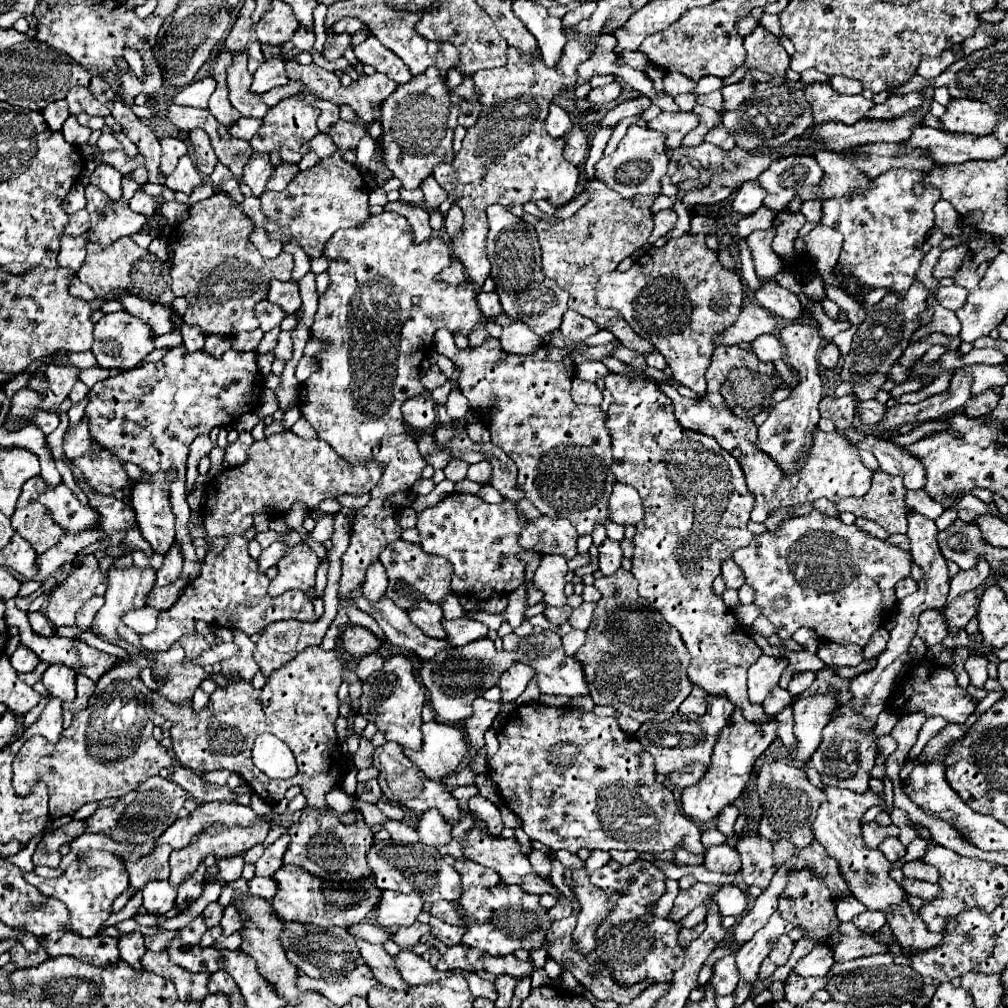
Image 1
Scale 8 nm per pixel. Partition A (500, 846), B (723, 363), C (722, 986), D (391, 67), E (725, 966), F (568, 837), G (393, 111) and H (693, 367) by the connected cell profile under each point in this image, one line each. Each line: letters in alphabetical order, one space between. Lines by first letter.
A
B
C E
D
F
G
H

